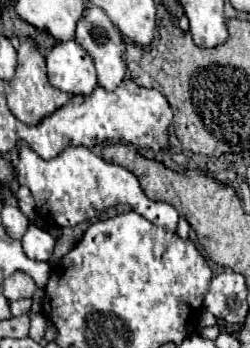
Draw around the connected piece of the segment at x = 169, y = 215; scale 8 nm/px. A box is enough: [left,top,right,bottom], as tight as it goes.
[16,147,180,233]

